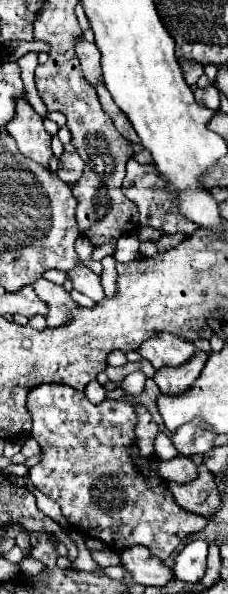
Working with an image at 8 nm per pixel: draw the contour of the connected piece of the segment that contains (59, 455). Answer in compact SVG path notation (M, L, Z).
M147 379L141 396L105 400L95 406L83 392L63 384L35 386L27 396L27 410L33 420L31 436L41 444L43 460L29 470L29 478L61 506L63 516L79 534L99 538L113 550L141 544L165 560L187 536L201 532L209 520L177 506L163 480L151 472L155 464L137 464L137 402L145 404L161 432L169 434L155 404L160 394L154 380Z

